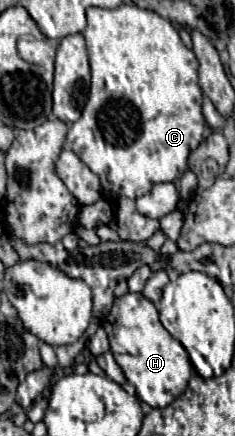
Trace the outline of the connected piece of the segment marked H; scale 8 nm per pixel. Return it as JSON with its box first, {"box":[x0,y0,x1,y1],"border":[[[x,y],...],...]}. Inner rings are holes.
{"box":[104,292,192,408],"border":[[[128,292],[114,300],[110,314],[104,318],[104,330],[110,338],[112,354],[126,380],[136,388],[136,396],[152,408],[166,408],[188,386],[192,364],[184,346],[174,340],[158,320],[156,306],[142,292]]]}

